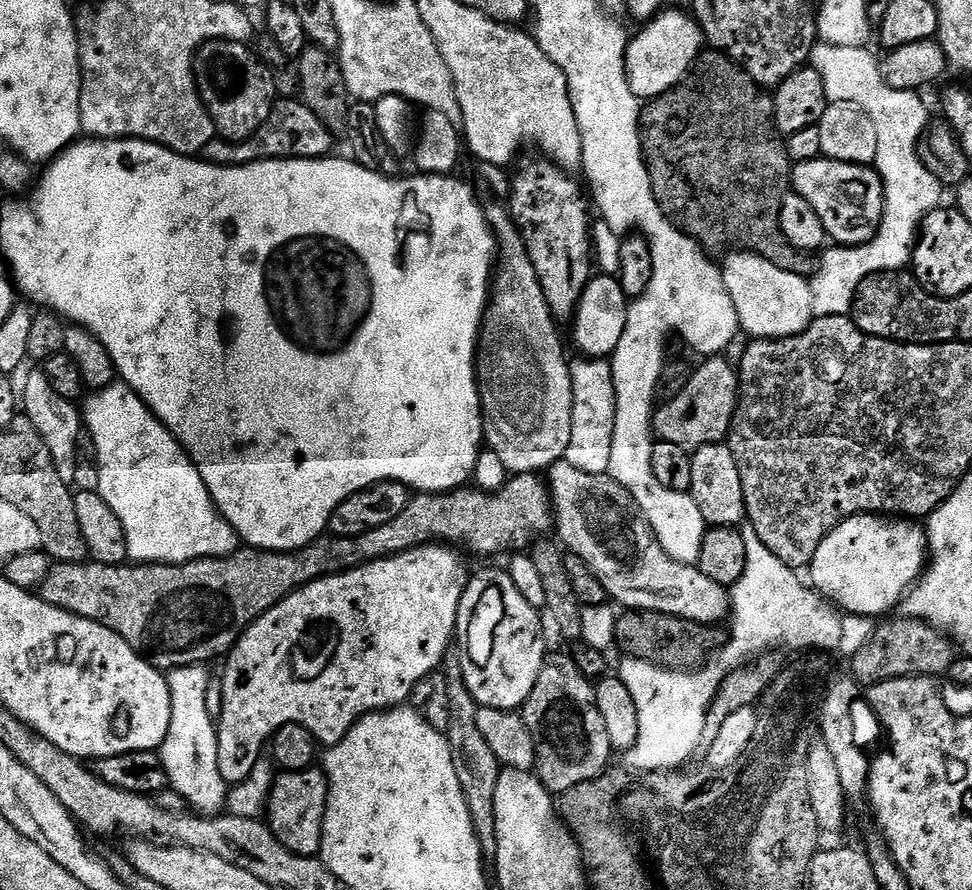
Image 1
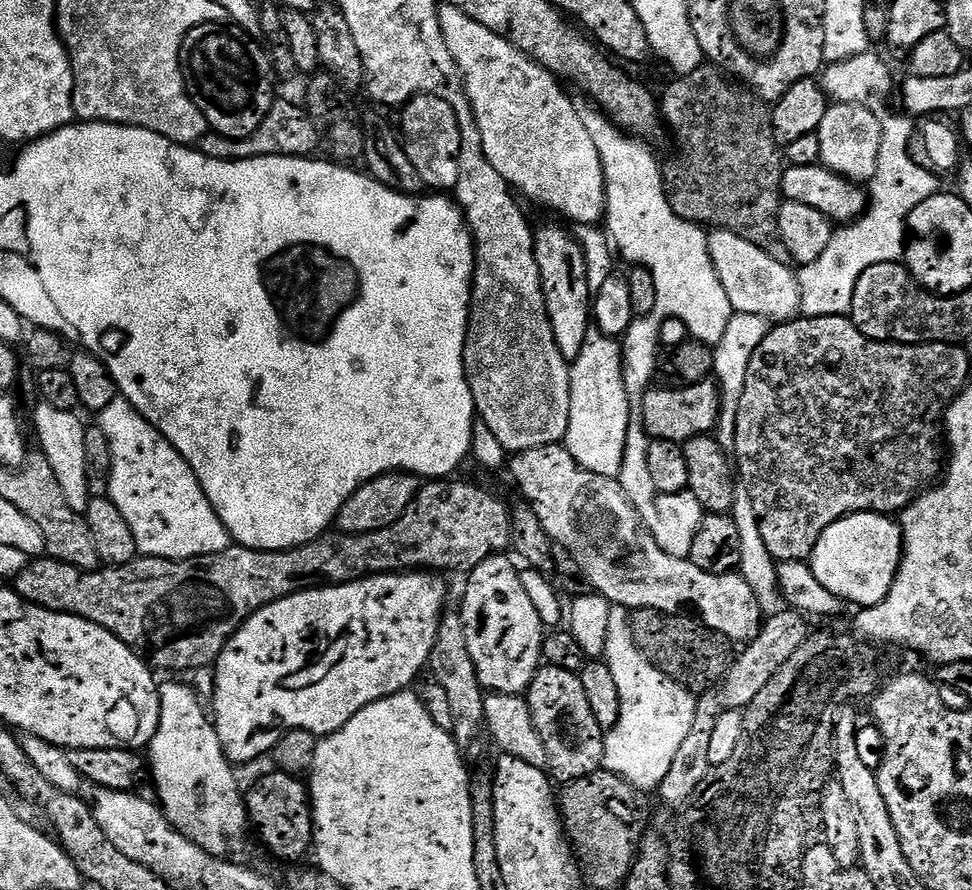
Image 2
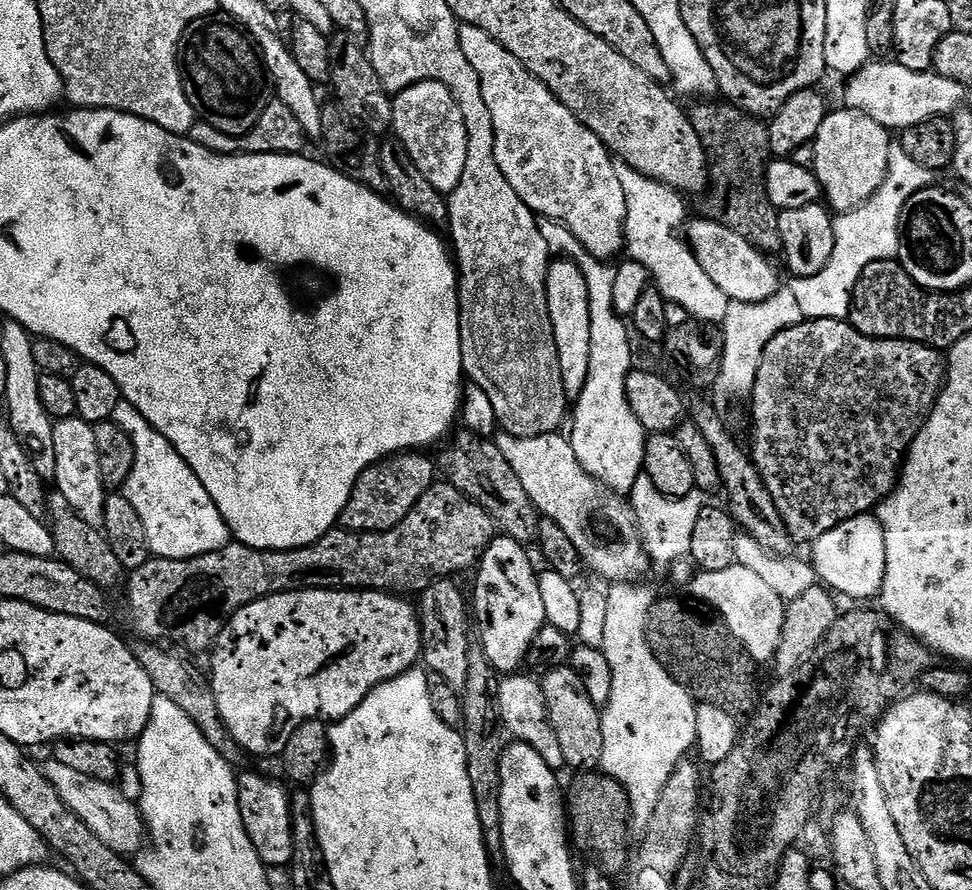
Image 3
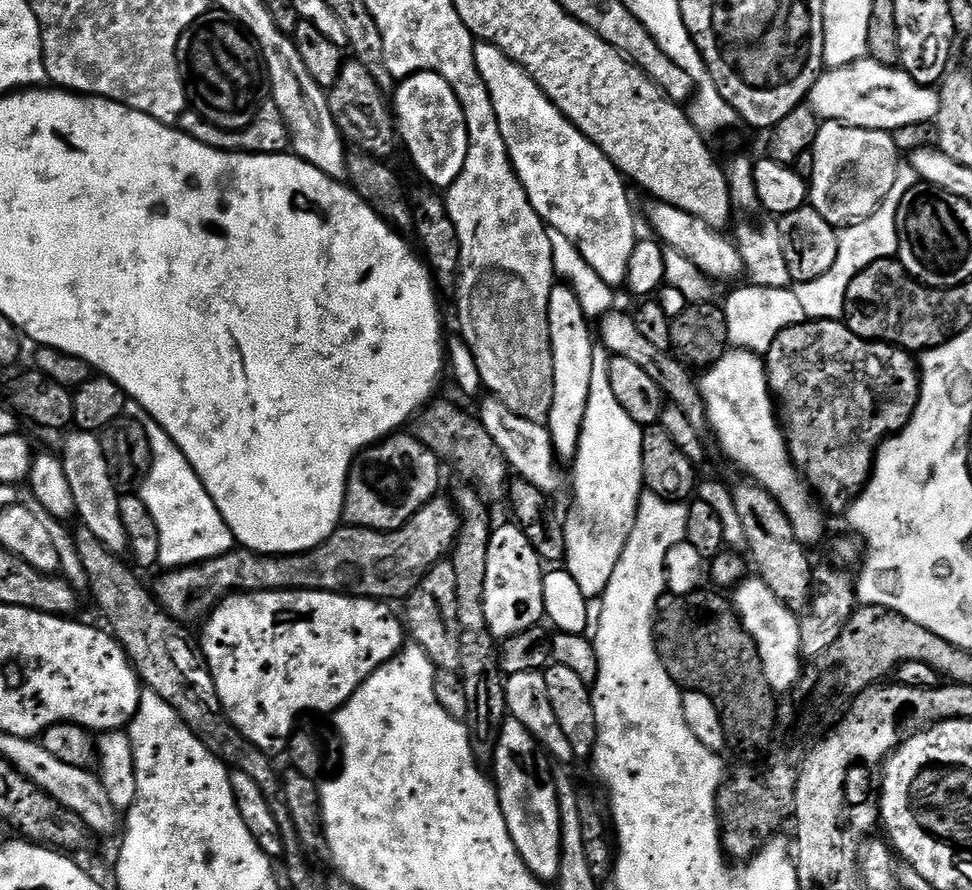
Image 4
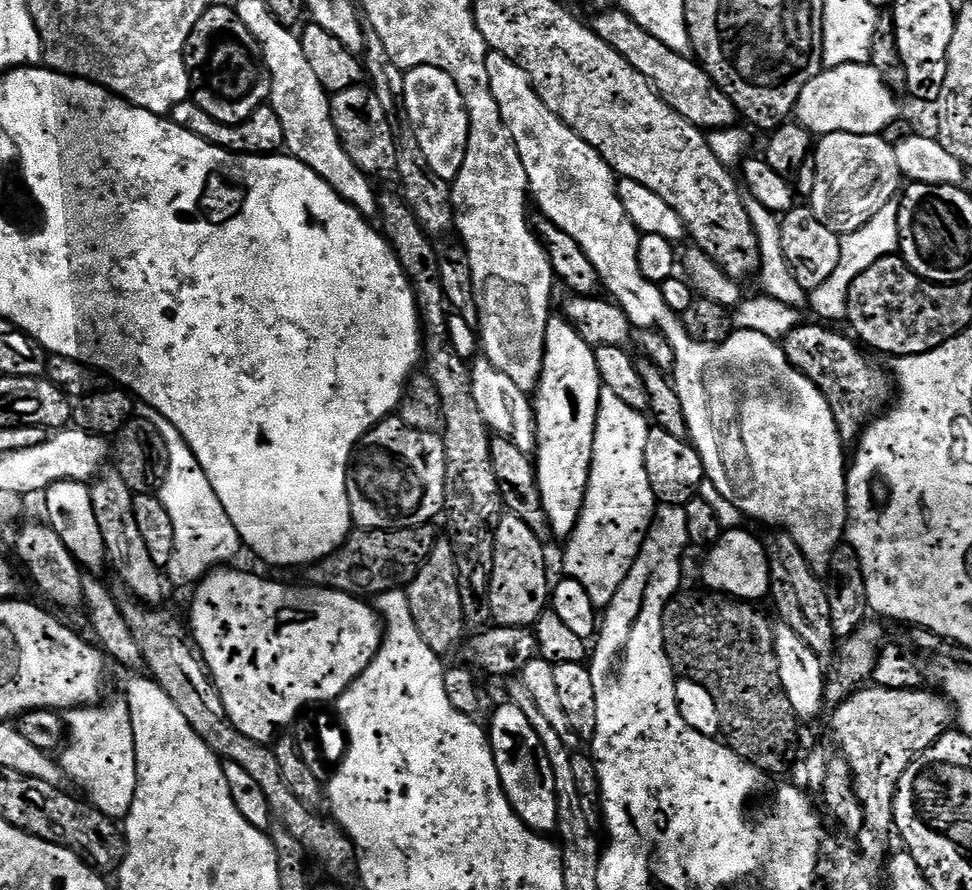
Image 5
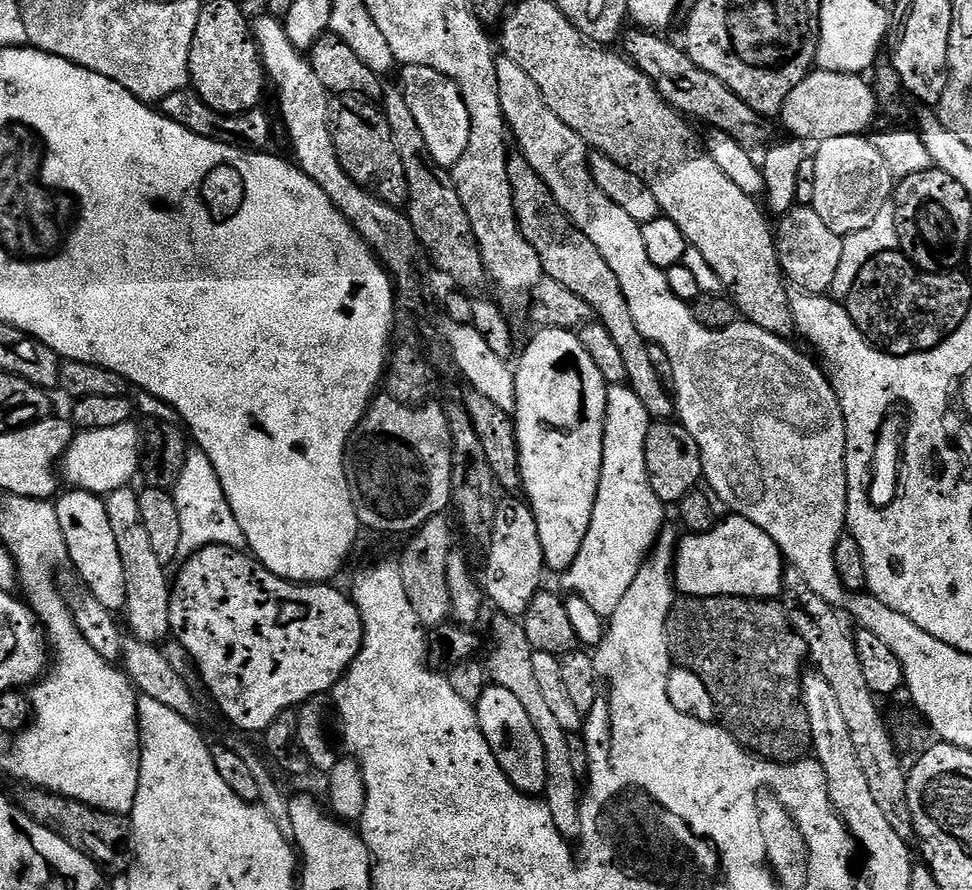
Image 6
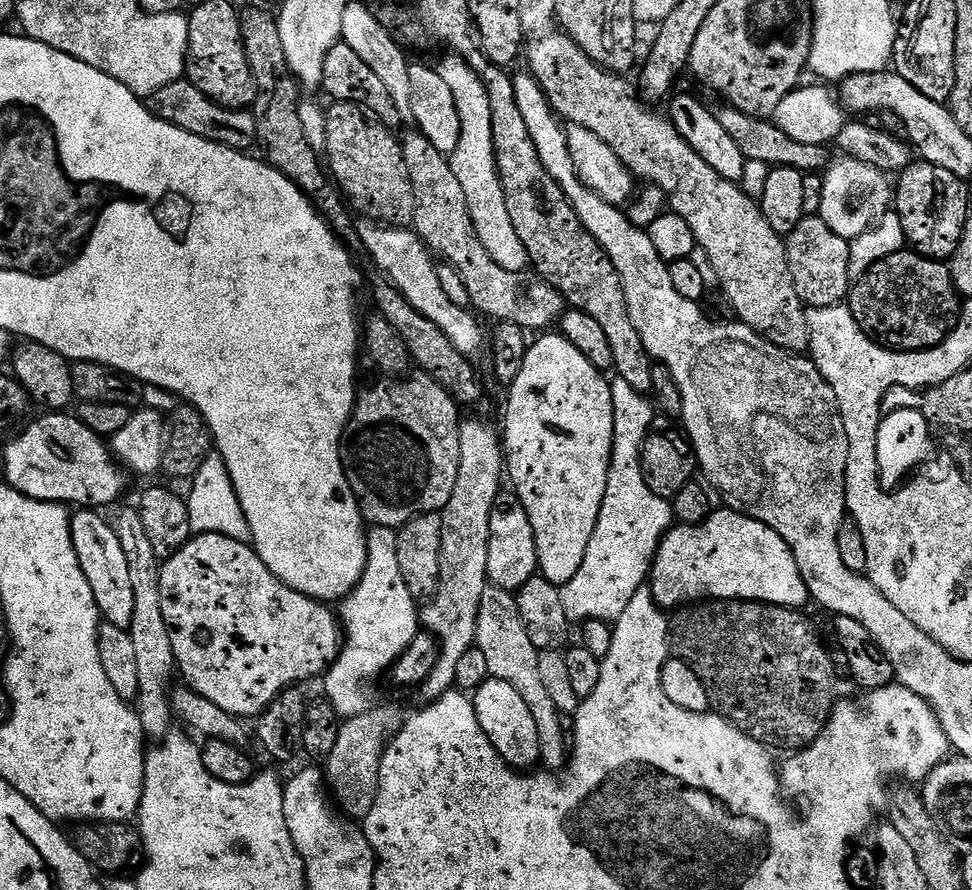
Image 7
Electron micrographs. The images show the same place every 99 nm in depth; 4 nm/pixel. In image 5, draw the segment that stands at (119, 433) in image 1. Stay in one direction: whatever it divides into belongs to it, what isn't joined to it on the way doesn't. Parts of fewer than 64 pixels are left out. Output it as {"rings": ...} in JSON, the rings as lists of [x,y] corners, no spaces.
{"rings":[[[144,406],[139,409],[141,420],[149,420],[158,430],[168,455],[166,478],[160,483],[158,495],[162,506],[166,506],[166,514],[170,514],[170,526],[174,526],[174,550],[170,554],[170,562],[166,569],[169,581],[176,584],[195,585],[212,569],[227,565],[242,549],[242,541],[238,530],[234,530],[234,522],[230,522],[230,514],[222,510],[222,502],[218,502],[218,494],[214,494],[214,486],[210,486],[210,478],[198,466],[198,458],[186,446],[182,434],[158,410]]]}

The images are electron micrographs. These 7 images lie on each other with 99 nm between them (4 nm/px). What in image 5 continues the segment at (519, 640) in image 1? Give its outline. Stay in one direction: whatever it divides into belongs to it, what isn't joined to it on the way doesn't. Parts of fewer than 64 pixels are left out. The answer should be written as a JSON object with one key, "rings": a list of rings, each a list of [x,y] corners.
{"rings":[[[511,514],[501,515],[494,538],[494,566],[490,582],[490,606],[492,620],[506,626],[535,625],[536,619],[550,604],[550,582],[548,568],[544,565],[545,545],[534,538],[534,530],[522,522],[522,518]]]}

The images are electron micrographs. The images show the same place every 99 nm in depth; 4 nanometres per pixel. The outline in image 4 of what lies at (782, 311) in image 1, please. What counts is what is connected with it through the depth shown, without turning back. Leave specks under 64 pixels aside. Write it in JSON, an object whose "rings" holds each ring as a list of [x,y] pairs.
{"rings":[[[656,202],[651,206],[653,208],[646,213],[646,219],[654,236],[656,232],[655,239],[665,249],[694,262],[694,266],[698,266],[698,270],[702,270],[705,276],[716,282],[736,280],[739,276],[745,275],[740,249],[729,237],[729,241],[724,237],[723,231],[706,226],[706,222],[702,222],[702,218],[694,218],[694,214],[686,214],[686,210],[678,210],[669,204]]]}

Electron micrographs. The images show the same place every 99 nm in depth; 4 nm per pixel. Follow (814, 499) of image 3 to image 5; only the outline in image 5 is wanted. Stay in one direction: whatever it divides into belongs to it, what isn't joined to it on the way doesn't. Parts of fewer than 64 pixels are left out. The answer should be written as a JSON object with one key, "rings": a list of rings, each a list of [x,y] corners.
{"rings":[[[804,322],[792,329],[783,338],[782,347],[792,365],[803,376],[810,378],[810,382],[822,390],[826,402],[830,402],[840,437],[845,442],[852,442],[863,433],[873,418],[881,415],[893,403],[894,380],[885,369],[884,373],[871,360],[873,357],[851,335],[843,336],[832,329],[835,327],[815,323]]]}

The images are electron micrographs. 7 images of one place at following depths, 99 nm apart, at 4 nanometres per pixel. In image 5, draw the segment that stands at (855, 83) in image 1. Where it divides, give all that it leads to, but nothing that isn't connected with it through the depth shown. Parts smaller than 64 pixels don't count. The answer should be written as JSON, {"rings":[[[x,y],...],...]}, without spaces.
{"rings":[[[897,195],[890,202],[886,202],[886,205],[882,206],[882,210],[866,226],[840,236],[838,268],[834,270],[830,278],[822,282],[822,285],[816,287],[809,295],[810,308],[813,308],[819,315],[817,316],[819,319],[826,322],[843,321],[848,314],[849,288],[853,284],[854,278],[878,259],[895,255],[899,251],[900,235],[897,226],[899,209],[900,196]]]}

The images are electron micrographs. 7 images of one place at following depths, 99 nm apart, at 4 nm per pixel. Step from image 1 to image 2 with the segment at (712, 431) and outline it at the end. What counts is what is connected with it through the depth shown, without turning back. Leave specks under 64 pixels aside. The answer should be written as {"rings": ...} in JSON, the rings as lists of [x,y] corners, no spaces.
{"rings":[[[711,379],[701,384],[659,388],[653,386],[638,406],[638,416],[652,440],[669,440],[683,446],[690,438],[709,435],[719,421],[721,394]]]}

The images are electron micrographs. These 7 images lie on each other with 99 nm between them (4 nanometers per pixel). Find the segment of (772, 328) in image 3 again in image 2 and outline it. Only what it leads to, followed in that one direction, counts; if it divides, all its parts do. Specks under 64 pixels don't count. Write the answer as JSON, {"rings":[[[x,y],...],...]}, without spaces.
{"rings":[[[733,313],[729,325],[726,326],[726,333],[713,351],[713,377],[721,394],[719,421],[715,426],[714,435],[723,452],[729,456],[735,455],[736,452],[738,402],[745,393],[746,371],[749,369],[750,359],[769,330],[769,321],[762,319],[760,315]]]}

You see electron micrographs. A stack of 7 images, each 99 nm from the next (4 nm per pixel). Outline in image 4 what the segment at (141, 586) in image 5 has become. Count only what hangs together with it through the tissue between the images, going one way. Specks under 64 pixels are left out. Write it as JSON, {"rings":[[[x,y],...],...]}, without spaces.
{"rings":[[[72,430],[65,436],[68,437],[64,440],[62,459],[66,482],[70,484],[70,494],[74,494],[74,506],[79,523],[86,530],[90,530],[90,534],[94,534],[94,538],[98,538],[98,542],[102,542],[102,546],[106,546],[111,552],[127,553],[126,526],[122,526],[120,513],[121,493],[110,478],[110,470],[106,466],[106,454],[102,454],[99,435],[94,432]]]}

